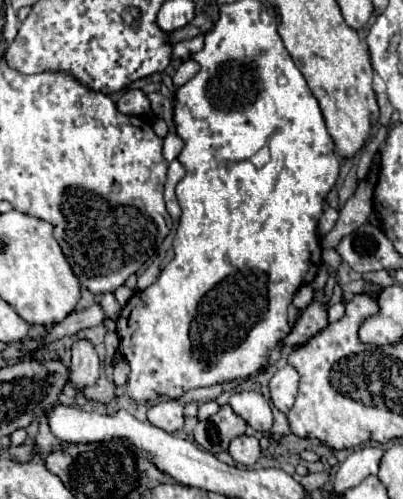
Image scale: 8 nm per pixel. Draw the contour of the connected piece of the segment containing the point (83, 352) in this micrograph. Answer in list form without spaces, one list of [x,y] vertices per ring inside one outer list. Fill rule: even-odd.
[[[77,339],[71,345],[71,383],[81,389],[93,385],[99,377],[99,357],[89,339]]]

